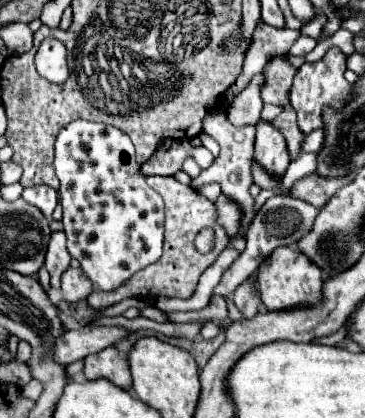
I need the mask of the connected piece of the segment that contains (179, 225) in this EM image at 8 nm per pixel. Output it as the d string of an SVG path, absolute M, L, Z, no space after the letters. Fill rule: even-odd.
M146 176L146 182L150 188L154 188L156 192L160 192L160 196L164 198L166 204L166 232L164 232L164 254L156 264L150 264L148 268L142 268L140 272L136 272L134 276L130 276L124 284L120 284L120 288L116 292L100 292L94 290L88 296L88 304L96 310L108 308L124 298L156 298L156 296L168 296L168 298L190 298L196 290L198 278L200 274L214 264L214 260L218 258L218 254L226 248L228 244L228 236L224 232L224 228L220 228L218 224L214 224L216 220L216 208L210 200L206 200L204 196L200 196L194 188L180 184L176 178L168 178L168 176ZM204 226L212 226L214 228L214 248L208 254L200 254L194 246L194 238L196 234L204 228Z

